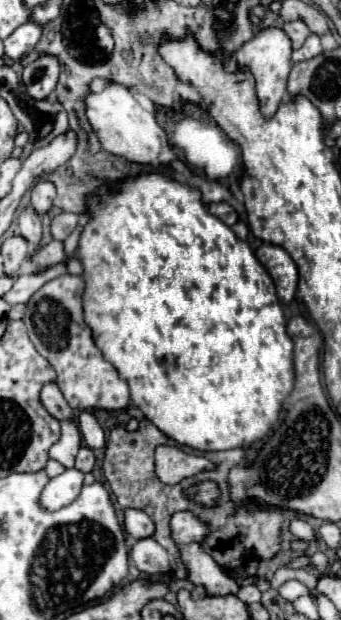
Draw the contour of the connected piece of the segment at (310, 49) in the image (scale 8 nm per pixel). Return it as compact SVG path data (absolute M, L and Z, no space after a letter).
M311 34L307 38L307 42L293 52L293 62L301 62L301 60L311 60L313 56L319 56L323 52L321 48L321 42L319 42L319 36L317 34Z

